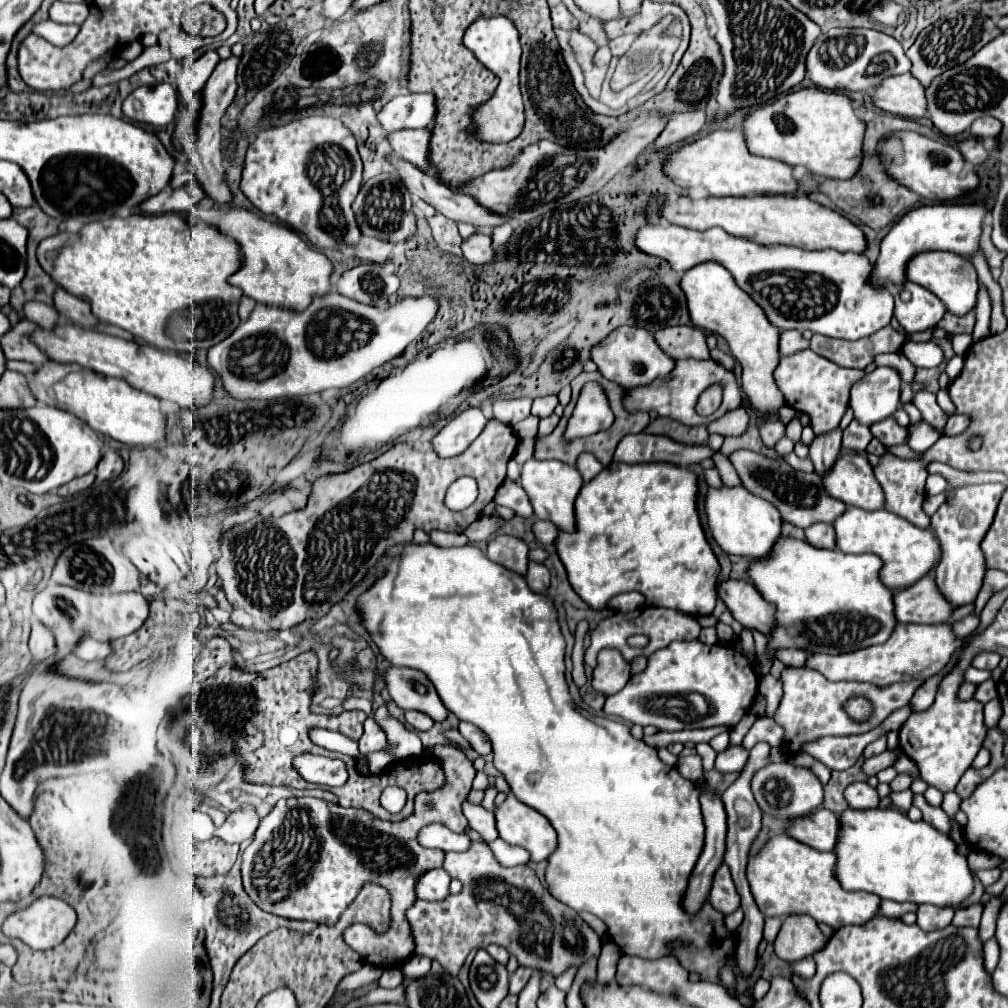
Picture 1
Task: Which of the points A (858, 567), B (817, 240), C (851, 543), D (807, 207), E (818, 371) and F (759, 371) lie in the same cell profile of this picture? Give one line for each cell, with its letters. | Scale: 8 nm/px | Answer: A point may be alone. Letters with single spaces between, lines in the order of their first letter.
A
B D
C
E
F

